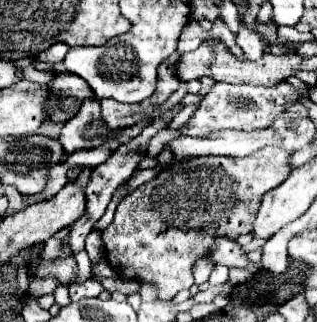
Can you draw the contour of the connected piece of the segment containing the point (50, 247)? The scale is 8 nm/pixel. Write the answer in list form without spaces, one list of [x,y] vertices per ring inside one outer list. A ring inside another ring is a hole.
[[[50,237],[43,243],[44,259],[54,260],[59,258],[63,241]]]

